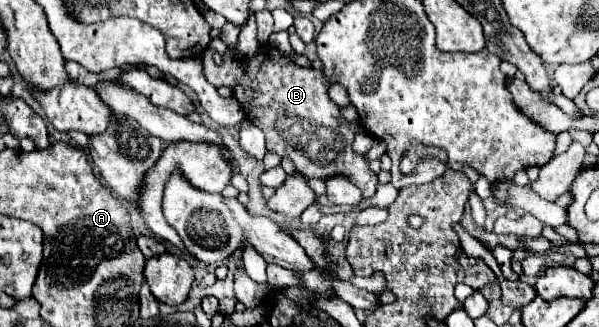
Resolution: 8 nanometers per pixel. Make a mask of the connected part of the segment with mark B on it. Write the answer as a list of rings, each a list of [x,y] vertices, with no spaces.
[[[230,44],[228,52],[222,54],[222,64],[214,64],[213,54],[215,50],[207,48],[203,52],[202,62],[204,62],[204,76],[210,84],[226,84],[234,98],[238,100],[238,104],[242,106],[244,114],[248,116],[248,120],[252,124],[256,124],[258,128],[262,128],[262,132],[266,134],[266,148],[268,152],[274,152],[278,156],[286,156],[292,160],[292,164],[296,166],[296,172],[300,172],[302,176],[308,178],[328,178],[332,176],[332,172],[344,172],[360,190],[364,198],[370,198],[376,192],[376,184],[378,178],[376,174],[370,170],[368,160],[364,156],[358,156],[352,152],[352,140],[358,132],[358,124],[356,122],[346,122],[340,114],[340,108],[328,98],[328,82],[324,80],[324,74],[320,70],[312,70],[312,68],[300,68],[298,64],[294,64],[286,54],[282,54],[278,48],[270,46],[270,44],[258,44],[258,50],[254,56],[248,58],[248,62],[240,60],[236,56],[236,46]]]

